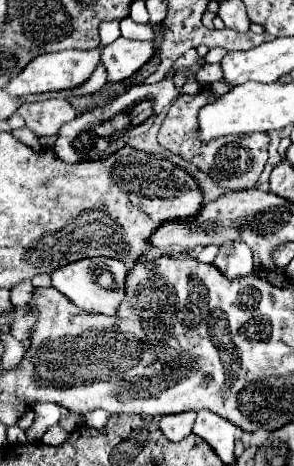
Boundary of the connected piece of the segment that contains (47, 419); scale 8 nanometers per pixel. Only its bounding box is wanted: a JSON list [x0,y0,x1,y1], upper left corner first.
[27,403,61,443]

